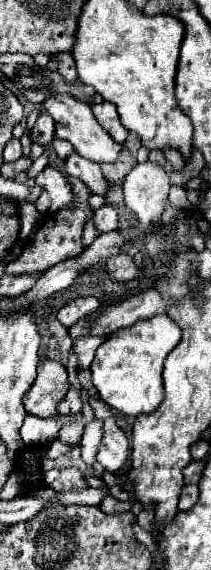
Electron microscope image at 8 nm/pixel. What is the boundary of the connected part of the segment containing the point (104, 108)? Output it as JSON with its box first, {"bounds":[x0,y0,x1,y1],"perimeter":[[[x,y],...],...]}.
{"bounds":[92,101,128,143],"perimeter":[[[102,101],[100,105],[92,105],[92,111],[94,111],[96,121],[112,135],[112,139],[114,139],[116,143],[124,143],[124,141],[126,141],[128,131],[122,127],[114,103]]]}

